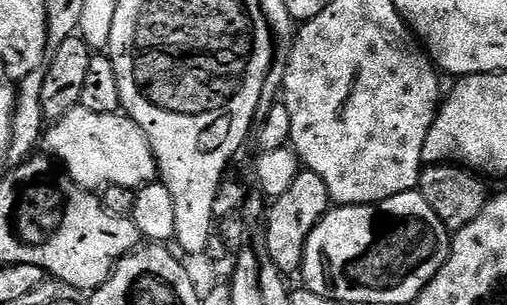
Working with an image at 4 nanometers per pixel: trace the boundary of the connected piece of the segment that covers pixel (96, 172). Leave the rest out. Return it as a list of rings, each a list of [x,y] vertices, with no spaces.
[[[80,107],[67,111],[63,119],[52,122],[43,134],[43,149],[62,165],[64,172],[76,185],[90,191],[104,191],[109,185],[127,187],[134,191],[143,185],[152,185],[158,180],[157,160],[147,143],[147,135],[132,119],[121,113],[111,115],[95,115],[95,111],[87,111]]]

